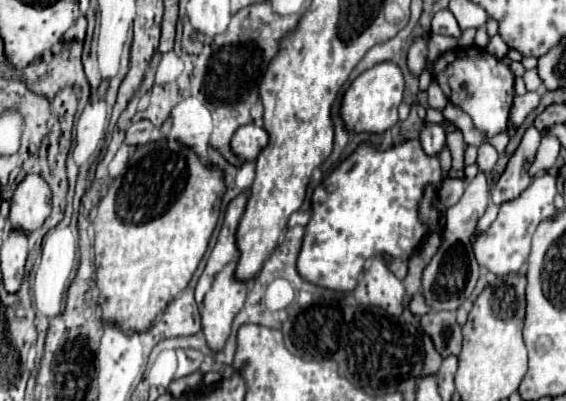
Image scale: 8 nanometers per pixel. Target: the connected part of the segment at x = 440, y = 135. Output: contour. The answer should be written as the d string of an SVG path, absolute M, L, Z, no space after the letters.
M424 121L422 129L420 129L420 143L422 143L424 151L428 151L428 155L438 155L446 143L444 129L436 123Z

